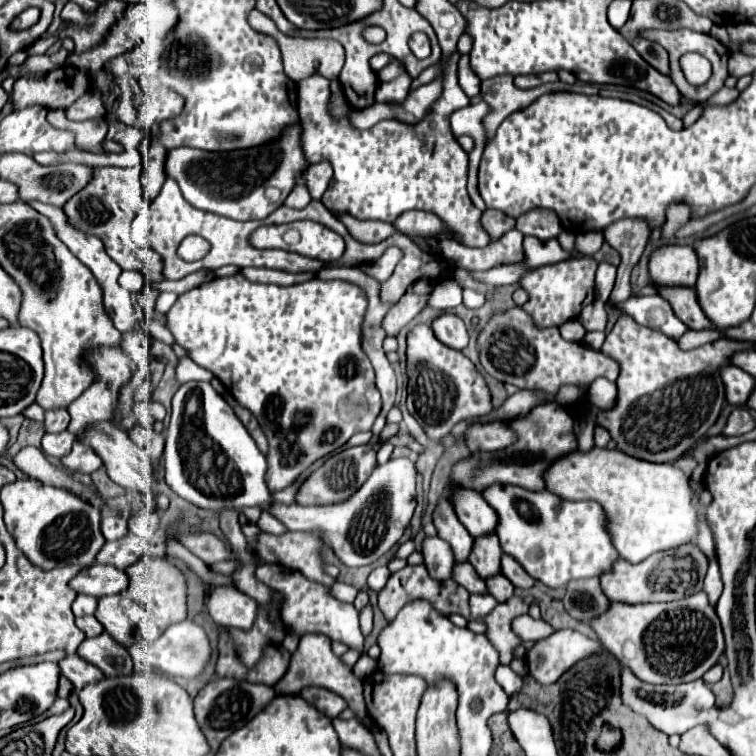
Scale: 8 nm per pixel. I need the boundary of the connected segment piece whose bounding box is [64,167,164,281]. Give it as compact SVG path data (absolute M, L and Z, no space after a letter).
M98 167L94 169L94 177L80 193L76 193L66 205L64 211L70 219L70 223L76 229L82 229L84 233L96 235L104 241L106 253L122 267L122 269L134 269L144 275L146 281L162 281L162 257L146 247L140 247L130 239L130 221L136 217L134 205L142 205L142 167L132 169L120 169L120 167Z

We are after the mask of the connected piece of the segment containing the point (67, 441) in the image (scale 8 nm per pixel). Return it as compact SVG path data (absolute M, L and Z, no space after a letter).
M60 431L60 433L46 433L42 437L42 451L52 457L64 457L70 453L74 445L74 437L70 437L70 431Z

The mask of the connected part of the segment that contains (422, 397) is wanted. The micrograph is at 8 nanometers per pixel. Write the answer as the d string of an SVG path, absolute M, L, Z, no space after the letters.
M418 323L408 331L406 337L406 375L408 375L408 411L410 415L424 427L430 439L442 439L450 433L450 429L458 423L468 419L470 415L488 415L492 407L492 393L484 381L484 377L478 373L474 363L460 351L446 347L440 343L430 325Z

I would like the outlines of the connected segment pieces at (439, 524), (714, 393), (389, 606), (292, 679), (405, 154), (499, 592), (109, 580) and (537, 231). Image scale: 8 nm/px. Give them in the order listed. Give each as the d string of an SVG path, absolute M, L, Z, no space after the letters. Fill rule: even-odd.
M446 497L438 499L438 505L434 509L434 525L438 531L438 537L442 537L444 541L450 543L454 559L456 561L466 561L470 555L470 549L474 545L474 537L470 537L470 533L464 529L464 525L458 521L454 507L450 505L450 501Z
M620 315L614 329L606 335L606 341L602 345L602 353L614 357L620 361L622 371L618 377L618 397L616 405L608 411L600 411L594 405L586 405L586 415L606 427L616 441L618 449L626 455L632 455L636 459L652 461L652 463L668 463L676 461L684 451L688 451L700 437L706 435L706 431L714 425L714 421L720 415L724 399L724 385L718 377L718 367L730 365L730 355L740 349L752 349L752 343L744 341L730 341L730 339L718 339L714 343L682 351L674 339L666 337L664 333L654 333L652 329L646 329L638 325L632 317Z
M406 565L402 571L390 575L388 583L384 585L384 589L378 593L378 605L382 609L382 613L386 615L388 621L392 621L396 617L396 613L402 609L402 605L406 605L408 601L414 601L414 599L426 599L434 605L434 609L438 609L442 615L452 615L452 613L460 613L462 617L466 617L470 621L470 607L468 607L468 591L458 587L454 581L436 581L428 575L426 567L424 565ZM452 593L458 593L458 605L452 605L450 603L450 595Z
M306 633L300 637L298 649L292 653L290 659L290 667L286 671L286 675L282 677L282 681L278 681L274 685L274 691L278 695L286 695L286 693L300 693L302 687L308 685L318 685L324 689L330 689L334 693L338 693L340 697L344 697L344 701L348 703L348 709L352 709L356 713L356 717L366 725L372 727L374 723L370 723L370 715L366 711L366 703L364 703L364 695L362 695L362 681L352 673L352 669L348 669L334 653L330 647L330 639L322 637L318 633Z
M454 51L450 59L446 61L446 69L442 75L442 93L434 101L434 105L428 109L426 117L418 121L416 125L408 125L394 119L384 119L378 125L374 125L368 131L356 131L350 127L348 121L334 121L328 115L328 103L330 103L330 81L324 77L308 77L298 83L298 111L300 111L300 143L302 151L306 155L306 161L322 161L328 159L334 167L334 185L328 187L328 191L322 197L322 203L334 213L342 215L348 213L356 219L380 219L394 223L402 213L406 211L428 211L440 217L440 221L446 223L450 237L440 239L456 239L460 245L466 247L486 247L488 245L488 233L480 225L480 211L472 205L468 191L466 191L466 173L468 173L468 155L458 145L456 137L450 129L450 115L456 109L462 109L470 103L466 93L458 85L458 59L460 53Z
M502 573L492 575L486 579L486 589L490 595L494 595L494 599L500 601L508 601L510 595L514 595L514 585L510 585L510 581L506 581L506 577L502 577Z
M94 563L90 567L84 567L74 581L70 581L70 587L76 593L102 597L102 595L116 595L128 585L128 575L122 569Z
M532 209L516 219L516 229L538 239L554 239L558 235L558 217L550 209Z

